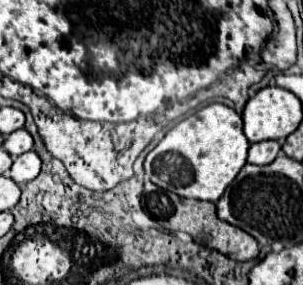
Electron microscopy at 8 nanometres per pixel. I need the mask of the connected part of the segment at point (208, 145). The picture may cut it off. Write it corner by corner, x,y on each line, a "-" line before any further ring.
212,103
182,119
164,135
144,161
146,177
180,197
216,203
246,165
248,147
250,143
242,131
240,115
222,103

